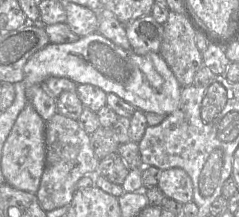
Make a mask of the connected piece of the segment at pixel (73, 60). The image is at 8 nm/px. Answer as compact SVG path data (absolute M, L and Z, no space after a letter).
M98 32L72 43L49 43L35 52L23 67L25 89L49 77L66 77L76 84L91 84L113 93L145 113L169 115L180 106L182 87L159 53L137 54L124 49Z

